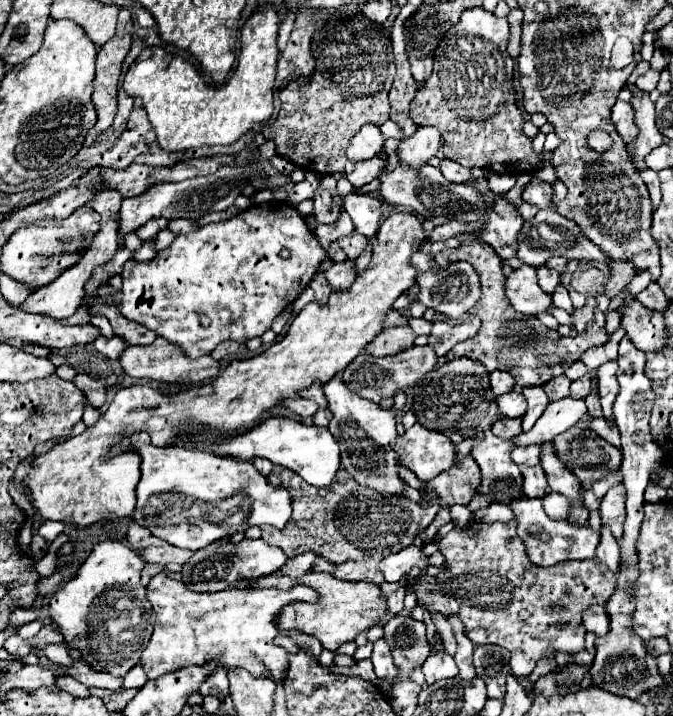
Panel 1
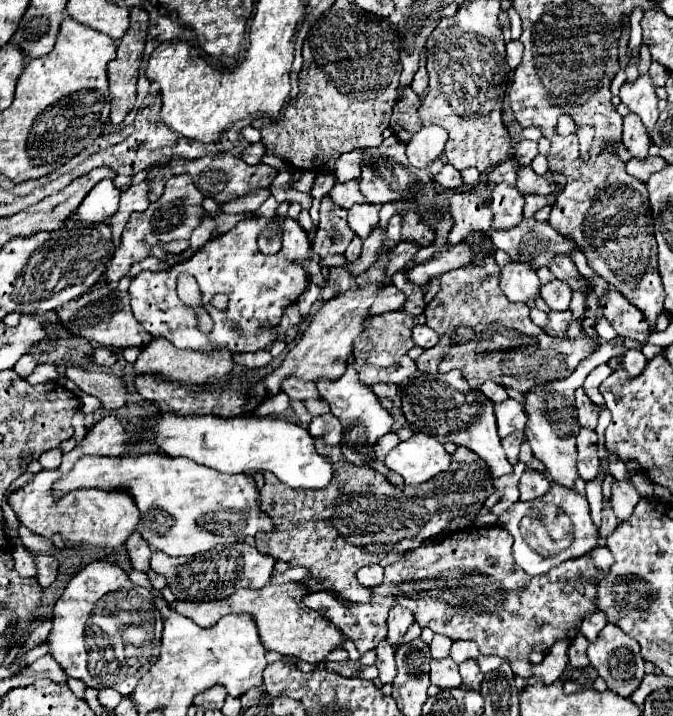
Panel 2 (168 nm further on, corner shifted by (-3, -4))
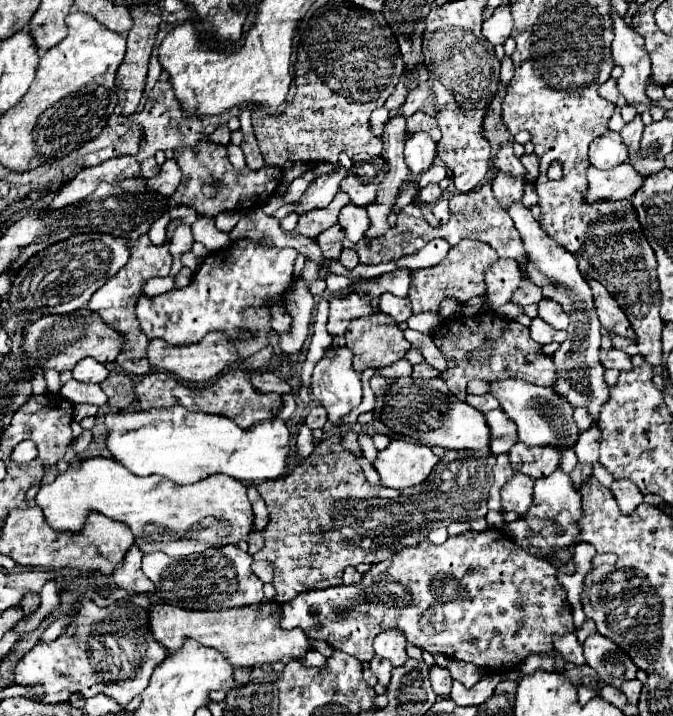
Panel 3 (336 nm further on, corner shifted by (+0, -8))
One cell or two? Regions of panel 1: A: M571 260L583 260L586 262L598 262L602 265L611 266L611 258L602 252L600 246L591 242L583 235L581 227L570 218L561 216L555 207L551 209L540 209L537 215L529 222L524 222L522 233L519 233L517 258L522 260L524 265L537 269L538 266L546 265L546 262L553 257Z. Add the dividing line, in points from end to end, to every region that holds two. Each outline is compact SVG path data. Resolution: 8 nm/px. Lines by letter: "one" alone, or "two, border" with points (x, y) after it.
A: one

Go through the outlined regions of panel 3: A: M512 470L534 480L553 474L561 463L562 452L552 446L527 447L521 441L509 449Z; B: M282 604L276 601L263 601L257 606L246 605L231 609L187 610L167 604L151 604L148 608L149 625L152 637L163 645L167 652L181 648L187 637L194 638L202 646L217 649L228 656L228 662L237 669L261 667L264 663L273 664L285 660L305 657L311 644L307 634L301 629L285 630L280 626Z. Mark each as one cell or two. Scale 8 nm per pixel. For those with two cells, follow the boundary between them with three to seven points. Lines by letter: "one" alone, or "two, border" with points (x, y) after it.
A: one
B: one

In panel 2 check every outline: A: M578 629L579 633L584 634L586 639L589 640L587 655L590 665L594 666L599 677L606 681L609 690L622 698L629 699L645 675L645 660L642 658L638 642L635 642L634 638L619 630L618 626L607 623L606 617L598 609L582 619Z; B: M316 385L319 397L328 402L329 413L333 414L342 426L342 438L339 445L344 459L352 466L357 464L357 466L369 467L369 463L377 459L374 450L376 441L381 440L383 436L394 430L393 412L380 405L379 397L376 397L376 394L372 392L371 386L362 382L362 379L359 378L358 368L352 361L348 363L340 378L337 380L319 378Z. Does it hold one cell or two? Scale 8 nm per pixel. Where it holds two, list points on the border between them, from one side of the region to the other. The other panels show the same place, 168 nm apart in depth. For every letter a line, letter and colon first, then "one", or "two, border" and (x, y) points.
A: two, border (606, 622), (597, 634), (597, 637), (589, 643)
B: one

